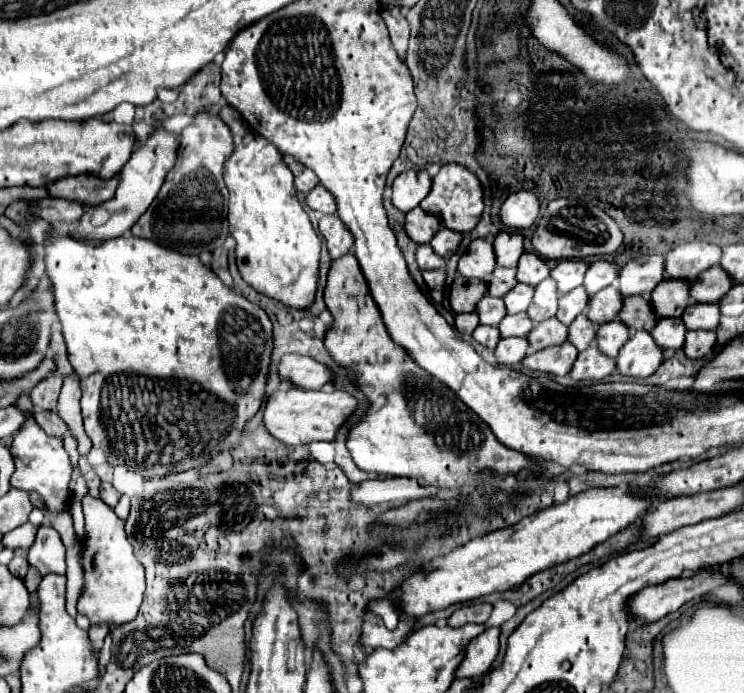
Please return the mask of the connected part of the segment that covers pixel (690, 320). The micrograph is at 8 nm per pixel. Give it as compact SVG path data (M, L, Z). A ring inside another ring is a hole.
M700 302L688 304L680 316L680 320L688 330L716 330L718 318L720 310L716 308L716 304L700 304Z

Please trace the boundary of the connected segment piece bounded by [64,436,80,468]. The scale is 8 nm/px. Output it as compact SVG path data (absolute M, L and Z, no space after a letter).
M72 436L64 438L64 448L66 448L68 456L70 456L70 462L72 462L72 467L78 468L78 460L80 456L78 456L78 450L76 450L76 438L72 438Z

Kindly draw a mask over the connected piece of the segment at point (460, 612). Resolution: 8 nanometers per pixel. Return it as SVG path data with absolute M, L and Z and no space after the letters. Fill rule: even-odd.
M472 604L472 606L464 606L458 608L450 618L448 618L448 626L452 628L460 628L464 624L476 622L476 624L484 624L490 618L492 612L492 604Z

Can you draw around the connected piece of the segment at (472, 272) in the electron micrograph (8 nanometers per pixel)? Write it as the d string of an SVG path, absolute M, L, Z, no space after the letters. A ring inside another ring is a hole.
M476 238L470 242L468 250L458 260L458 274L464 278L480 278L488 280L492 270L496 268L492 242L486 238Z

